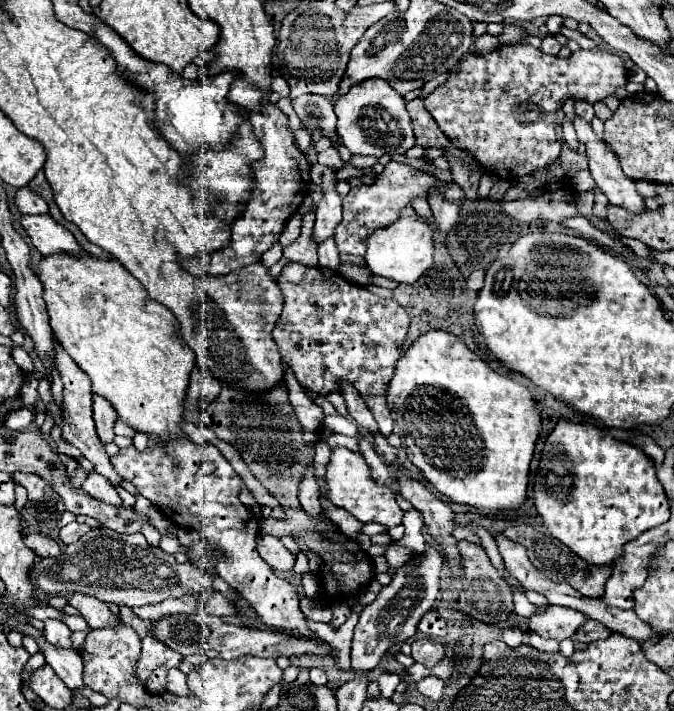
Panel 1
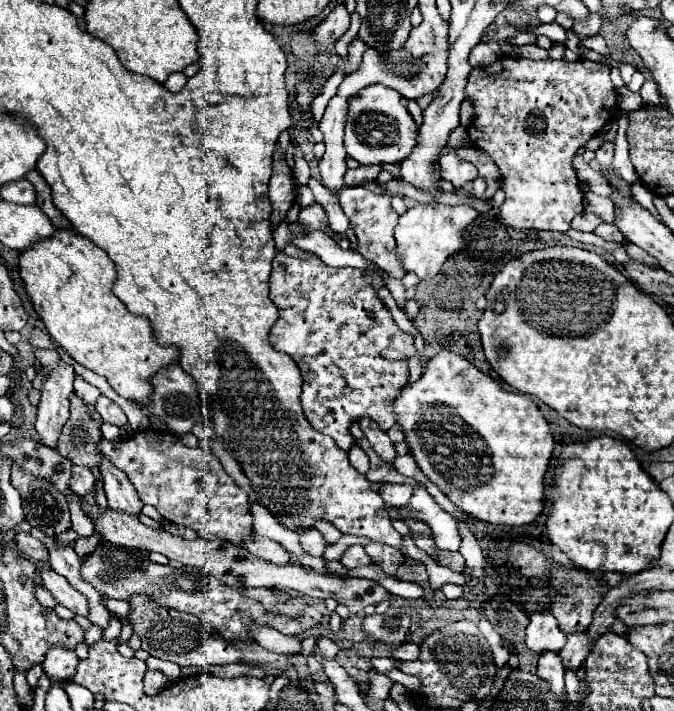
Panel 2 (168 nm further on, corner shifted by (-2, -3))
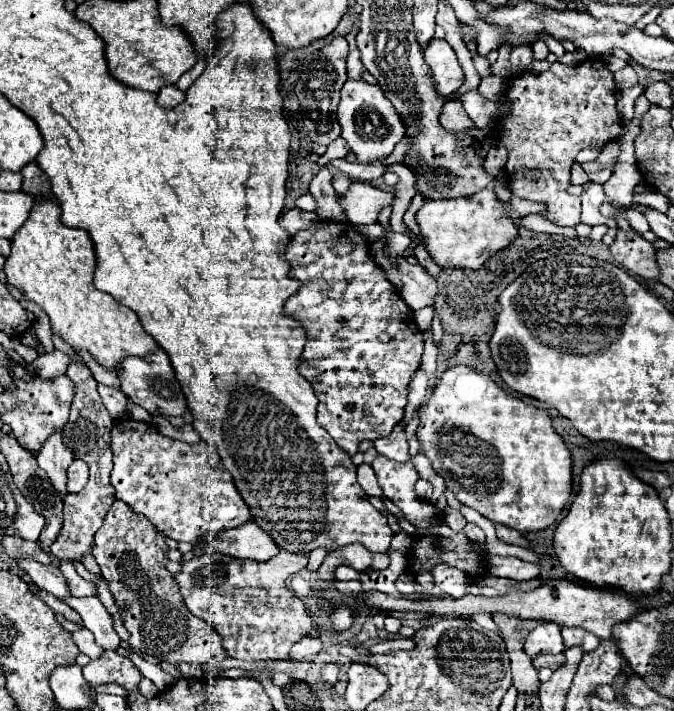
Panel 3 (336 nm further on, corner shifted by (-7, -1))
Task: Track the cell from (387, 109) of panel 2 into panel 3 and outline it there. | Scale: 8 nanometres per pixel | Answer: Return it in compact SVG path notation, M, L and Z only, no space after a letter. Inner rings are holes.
M349 78L343 88L339 90L341 102L337 120L343 128L343 140L349 144L351 152L355 152L359 162L373 162L389 156L395 148L395 144L403 138L405 128L401 124L399 114L391 106L391 102L385 98L383 90L377 84L367 84L365 80L353 80Z

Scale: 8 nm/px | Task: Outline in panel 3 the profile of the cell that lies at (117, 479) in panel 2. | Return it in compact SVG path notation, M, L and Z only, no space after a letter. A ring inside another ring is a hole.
M119 500L111 504L103 526L95 534L93 556L121 612L123 626L131 632L129 644L139 652L171 664L205 664L211 660L225 660L227 654L221 646L219 634L187 610L179 594L179 586L167 570L167 552L169 546L165 544L165 536L159 534L145 516L133 514L131 508Z

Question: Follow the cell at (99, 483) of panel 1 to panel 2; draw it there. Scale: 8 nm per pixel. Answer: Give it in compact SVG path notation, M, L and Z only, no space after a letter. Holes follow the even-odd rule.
M74 466L74 474L72 474L70 488L72 488L76 494L86 496L86 492L90 492L90 488L94 488L94 474L92 474L88 468Z

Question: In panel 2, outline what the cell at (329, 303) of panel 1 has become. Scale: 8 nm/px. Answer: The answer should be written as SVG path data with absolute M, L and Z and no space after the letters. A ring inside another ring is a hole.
M276 254L270 276L270 300L278 306L280 312L278 322L270 330L270 344L276 350L286 352L298 364L304 380L302 408L306 408L312 428L330 436L346 452L355 444L349 432L350 422L368 416L376 420L384 432L396 424L392 406L400 394L400 388L408 382L408 360L416 354L414 338L396 326L390 310L362 278L362 270L330 268L316 256L308 260L296 260L286 254ZM388 348L402 352L402 358L384 358L382 352Z

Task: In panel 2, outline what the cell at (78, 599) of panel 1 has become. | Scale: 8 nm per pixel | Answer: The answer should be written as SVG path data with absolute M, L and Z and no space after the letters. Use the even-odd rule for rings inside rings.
M44 570L42 584L48 592L52 592L52 596L58 600L58 604L70 608L74 614L82 614L82 616L90 614L88 598L82 596L78 590L74 590L74 586L64 576L56 574L54 570Z

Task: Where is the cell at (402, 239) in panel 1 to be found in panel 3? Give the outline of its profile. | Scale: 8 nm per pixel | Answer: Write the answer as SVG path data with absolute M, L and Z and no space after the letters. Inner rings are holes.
M491 186L465 198L427 200L417 212L417 222L431 258L439 266L453 268L479 270L491 256L507 248L519 234L519 226L515 226L515 222L509 218L505 204L497 198Z

